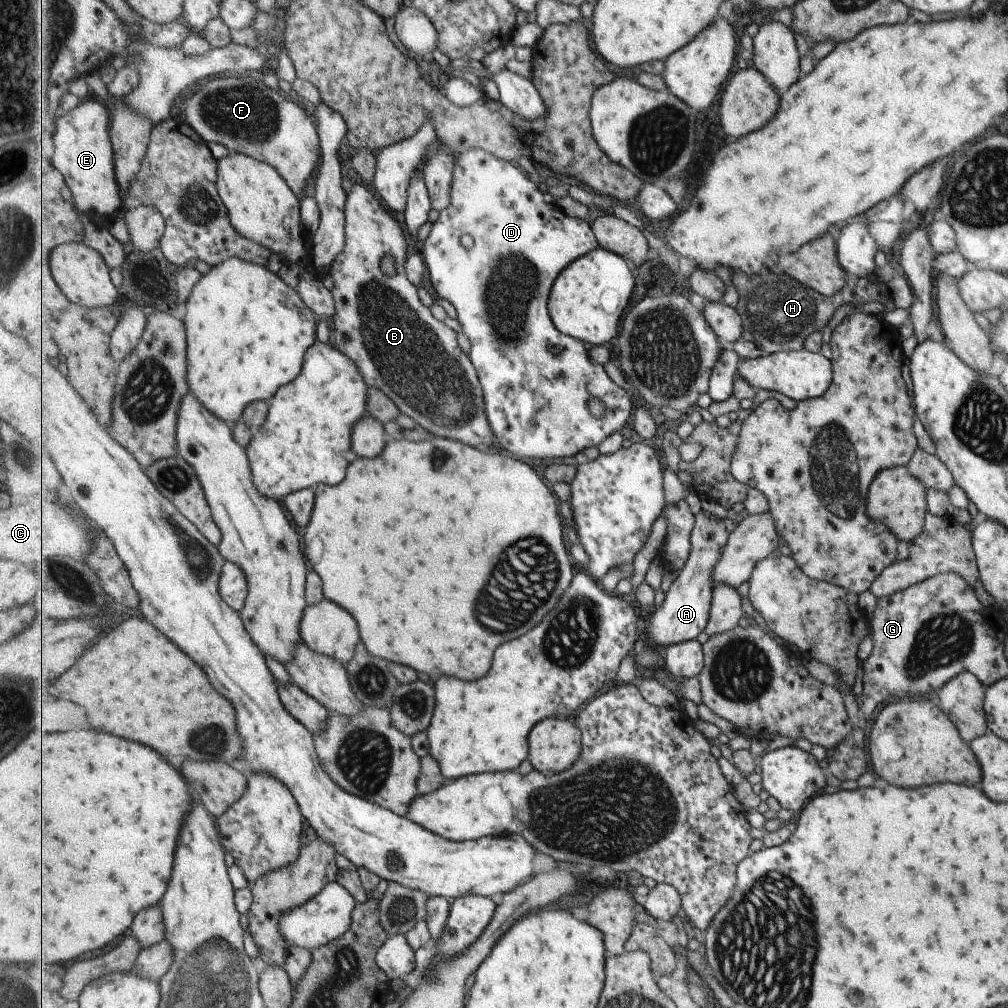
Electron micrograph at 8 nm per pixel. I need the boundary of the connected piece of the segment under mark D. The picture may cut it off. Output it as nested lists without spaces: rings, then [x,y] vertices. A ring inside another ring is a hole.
[[[473,148],[473,150],[464,150],[456,155],[456,163],[453,175],[453,192],[451,192],[451,204],[445,210],[440,211],[439,218],[433,224],[433,228],[425,240],[422,253],[432,286],[439,298],[449,301],[456,309],[456,319],[462,325],[464,334],[468,337],[471,344],[470,357],[475,365],[478,374],[482,378],[483,394],[486,396],[487,418],[490,419],[491,427],[495,430],[495,438],[505,450],[515,454],[517,458],[565,458],[567,456],[576,456],[577,453],[599,446],[607,436],[620,432],[621,428],[631,420],[631,408],[633,400],[629,392],[620,388],[607,376],[602,364],[589,358],[589,350],[585,346],[586,342],[567,336],[555,326],[554,319],[549,314],[549,292],[554,288],[555,281],[559,275],[572,263],[578,261],[581,257],[593,252],[600,247],[598,238],[595,236],[594,227],[589,221],[572,217],[566,214],[564,209],[556,202],[553,202],[542,185],[535,184],[523,168],[515,162],[499,158],[493,153]],[[463,234],[471,234],[475,241],[472,249],[465,248],[461,242]],[[591,400],[599,400],[603,404],[603,415],[595,416],[591,412]]]

